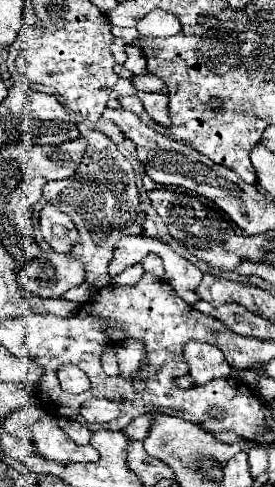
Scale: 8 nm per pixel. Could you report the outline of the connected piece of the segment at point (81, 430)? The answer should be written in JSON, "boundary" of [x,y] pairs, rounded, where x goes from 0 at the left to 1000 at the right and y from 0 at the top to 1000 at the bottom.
{"boundary":[[[211,860],[211,873],[218,881],[284,914],[320,914],[327,910],[327,897],[335,897],[335,885],[320,885],[305,873],[284,873],[276,864],[255,864],[255,860]]]}

